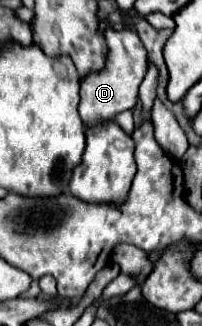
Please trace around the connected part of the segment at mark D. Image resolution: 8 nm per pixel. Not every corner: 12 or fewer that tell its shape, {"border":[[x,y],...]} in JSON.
{"border":[[133,27],[103,31],[105,69],[81,79],[85,125],[133,109],[149,67]]}

